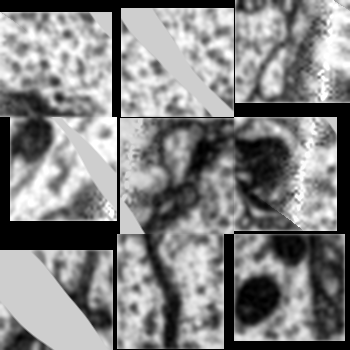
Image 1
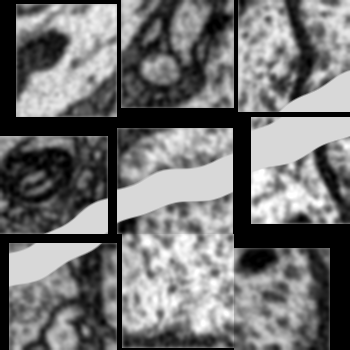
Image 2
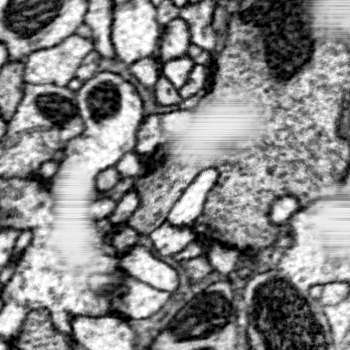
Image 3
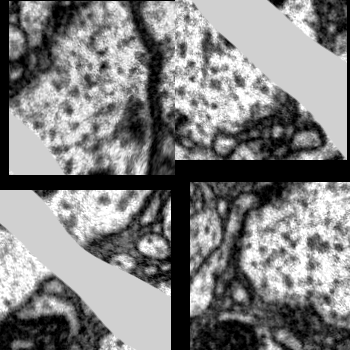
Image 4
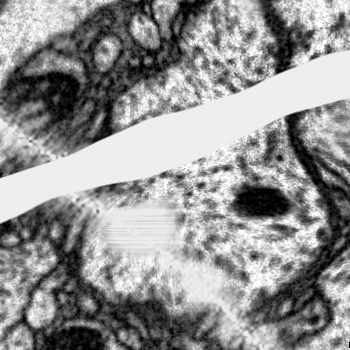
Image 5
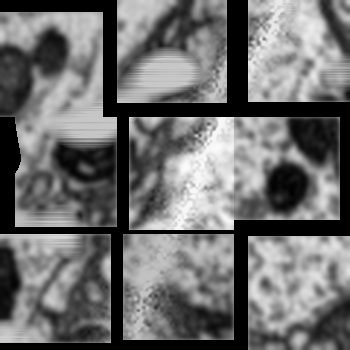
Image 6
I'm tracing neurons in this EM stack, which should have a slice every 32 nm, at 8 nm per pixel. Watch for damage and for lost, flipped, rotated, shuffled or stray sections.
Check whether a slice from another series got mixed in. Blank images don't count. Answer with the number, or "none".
3

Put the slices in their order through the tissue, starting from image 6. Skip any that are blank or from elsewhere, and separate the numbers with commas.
6, 1, 4, 5, 2

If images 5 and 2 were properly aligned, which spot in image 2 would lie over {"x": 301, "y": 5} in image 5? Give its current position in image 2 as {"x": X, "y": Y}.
{"x": 323, "y": 22}

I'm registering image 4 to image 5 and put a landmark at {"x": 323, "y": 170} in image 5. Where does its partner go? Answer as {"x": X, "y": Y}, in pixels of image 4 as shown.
{"x": 165, "y": 139}

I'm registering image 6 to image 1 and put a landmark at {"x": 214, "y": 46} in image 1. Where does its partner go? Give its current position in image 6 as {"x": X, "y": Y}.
{"x": 238, "y": 146}

